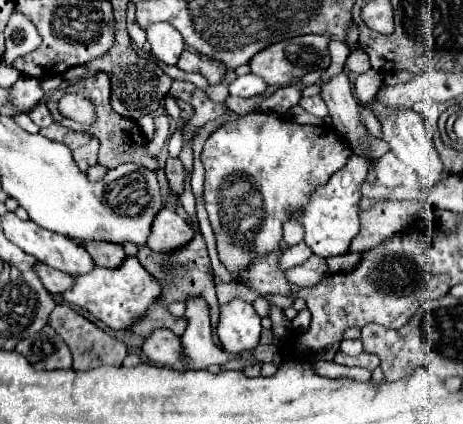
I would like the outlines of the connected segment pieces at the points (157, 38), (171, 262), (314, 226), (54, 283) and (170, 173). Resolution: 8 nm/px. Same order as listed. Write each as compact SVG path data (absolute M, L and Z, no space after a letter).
M157 22L157 24L149 24L147 32L147 42L151 44L151 52L165 64L177 64L185 42L181 38L181 34L165 22Z
M189 218L189 224L193 228L193 240L173 252L153 252L151 248L147 246L139 246L139 252L137 252L137 258L141 262L141 266L161 282L161 296L159 296L159 302L163 306L171 304L171 302L187 302L189 298L205 298L207 304L209 304L209 315L212 327L212 336L215 340L215 344L221 346L217 334L215 334L215 328L219 320L219 302L215 298L215 276L211 272L211 262L209 262L209 254L207 254L207 248L205 248L205 240L201 236L201 232L195 228L193 220Z
M353 154L349 158L349 164L335 172L325 186L317 186L313 194L309 196L309 202L303 208L289 210L289 220L297 220L303 230L305 238L303 242L313 250L319 258L339 256L349 250L351 240L359 232L359 200L361 200L361 184L367 178L369 162L363 156Z
M37 262L33 268L35 268L39 280L43 282L43 286L51 294L61 294L61 292L69 290L71 284L73 284L73 276L69 276L69 274L65 274L61 270L55 270L55 268L51 268L51 266L43 264L43 262Z
M167 158L167 166L165 166L167 178L169 178L169 186L181 194L183 192L183 182L185 182L185 170L179 158Z

